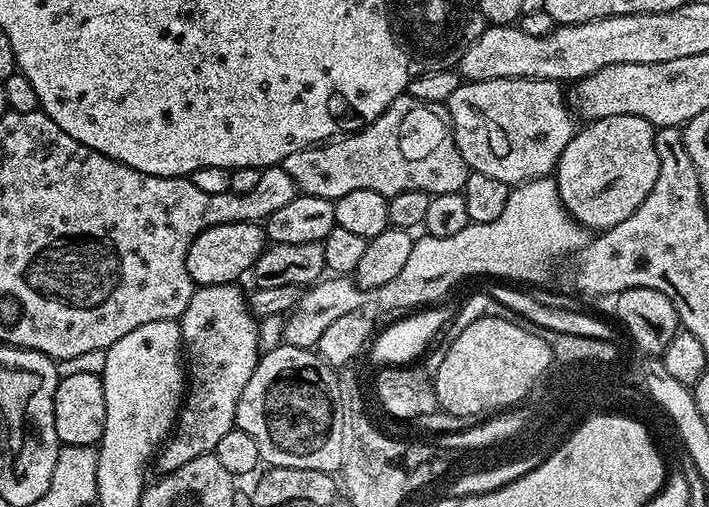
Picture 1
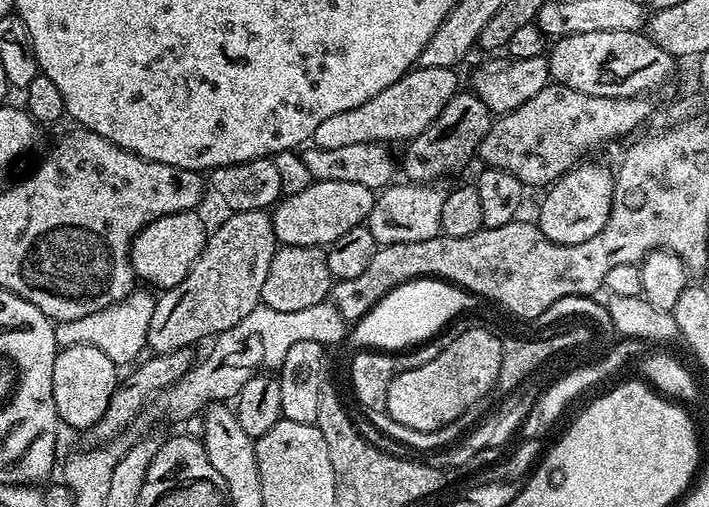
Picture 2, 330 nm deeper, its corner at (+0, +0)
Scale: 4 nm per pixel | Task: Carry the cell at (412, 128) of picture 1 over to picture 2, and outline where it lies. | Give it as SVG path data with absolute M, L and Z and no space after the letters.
M415 67L407 72L394 86L386 86L382 94L374 94L362 106L354 106L354 110L342 110L342 114L333 114L326 118L318 130L314 130L311 143L318 148L335 150L337 146L354 146L354 142L366 142L367 144L391 145L392 140L404 140L411 142L450 102L450 98L456 95L461 87L460 80L456 77L456 68L433 68Z

